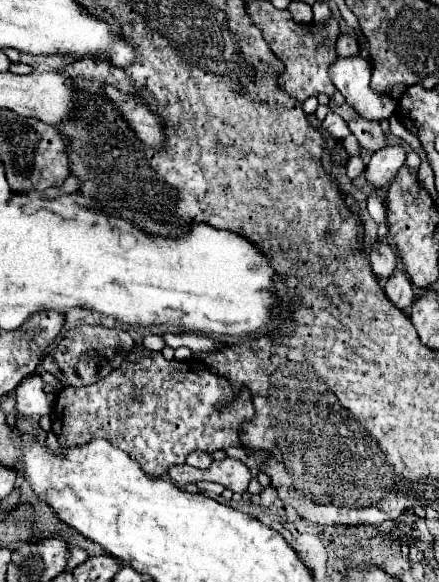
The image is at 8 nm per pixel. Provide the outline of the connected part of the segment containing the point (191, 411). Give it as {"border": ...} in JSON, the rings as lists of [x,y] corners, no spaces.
{"border":[[[151,352],[147,356],[131,356],[115,372],[103,380],[83,386],[83,388],[63,388],[57,394],[55,406],[51,410],[53,432],[63,450],[89,444],[93,438],[105,438],[113,446],[125,450],[149,476],[163,476],[171,466],[185,464],[189,452],[203,450],[215,452],[229,446],[239,446],[239,428],[255,416],[251,392],[243,386],[239,392],[219,374],[213,374],[201,360],[165,360],[161,352]]]}

